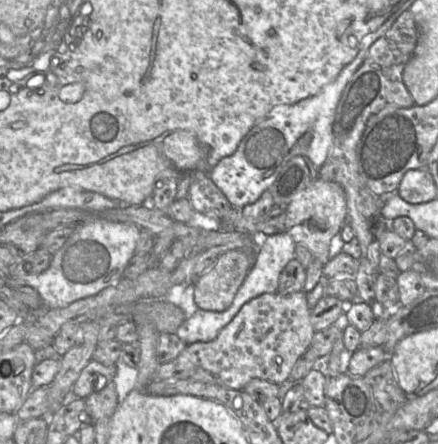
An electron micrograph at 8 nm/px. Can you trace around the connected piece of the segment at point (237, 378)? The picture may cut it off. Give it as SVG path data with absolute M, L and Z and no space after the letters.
M302 290L286 295L278 292L262 294L251 299L214 340L189 344L176 359L160 364L154 380L193 379L242 391L255 378L281 385L288 380L297 360L311 347L316 332L311 324L306 295Z

